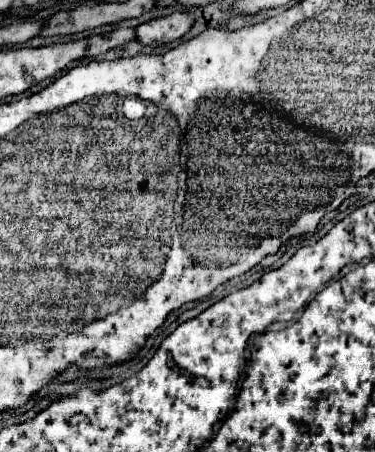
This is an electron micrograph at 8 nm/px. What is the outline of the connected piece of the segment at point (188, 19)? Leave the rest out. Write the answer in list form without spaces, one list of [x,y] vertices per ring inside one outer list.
[[[171,13],[161,19],[151,19],[135,29],[135,39],[141,45],[159,47],[165,43],[171,43],[175,39],[181,39],[193,25],[191,13]]]

